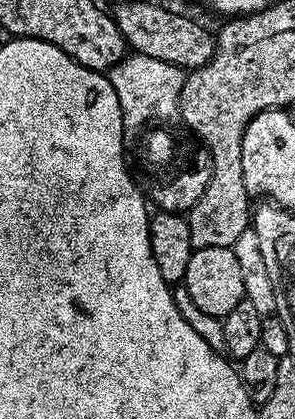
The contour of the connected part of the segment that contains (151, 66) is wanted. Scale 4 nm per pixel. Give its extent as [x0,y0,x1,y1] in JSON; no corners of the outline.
[107,52,186,140]

